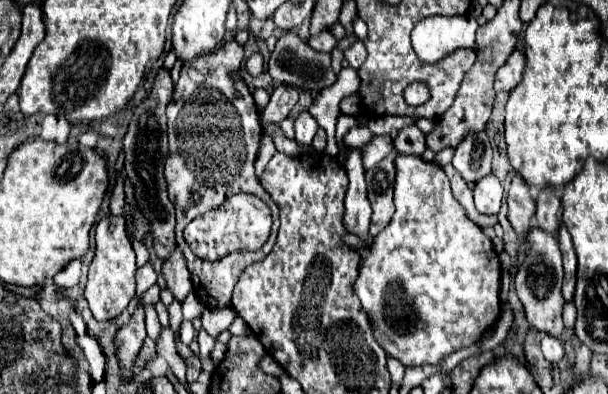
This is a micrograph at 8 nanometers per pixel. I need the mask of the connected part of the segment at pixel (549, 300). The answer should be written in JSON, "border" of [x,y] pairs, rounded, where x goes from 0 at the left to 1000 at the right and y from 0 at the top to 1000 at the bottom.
{"border":[[[875,579],[865,609],[872,619],[872,635],[865,640],[865,655],[849,695],[852,756],[865,787],[865,807],[875,832],[895,848],[921,853],[928,838],[928,822],[924,822],[928,756],[921,736],[924,731],[924,645],[918,629],[918,609],[911,594],[901,594],[891,579]]]}

